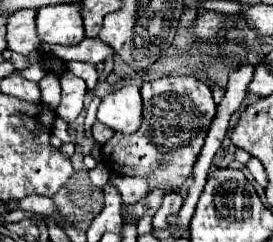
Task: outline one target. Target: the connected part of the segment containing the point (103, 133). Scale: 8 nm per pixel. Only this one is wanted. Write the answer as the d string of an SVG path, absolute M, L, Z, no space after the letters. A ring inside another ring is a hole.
M95 122L95 124L93 124L93 138L95 138L99 144L107 142L113 134L115 134L115 130L111 130L111 128L105 126L105 124L101 124L101 122Z

